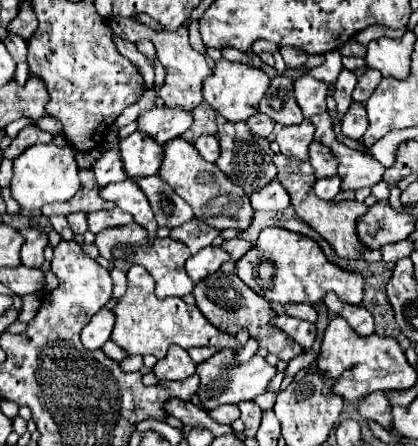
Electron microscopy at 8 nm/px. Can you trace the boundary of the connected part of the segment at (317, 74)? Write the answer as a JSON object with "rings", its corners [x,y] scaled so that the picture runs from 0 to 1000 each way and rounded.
{"rings":[[[792,117],[792,121],[778,121],[778,139],[749,157],[739,157],[739,166],[758,179],[773,179],[782,184],[787,193],[806,179],[811,161],[816,161],[816,121],[811,117]]]}

